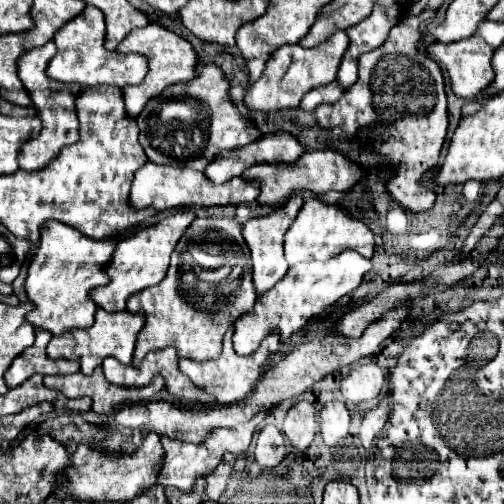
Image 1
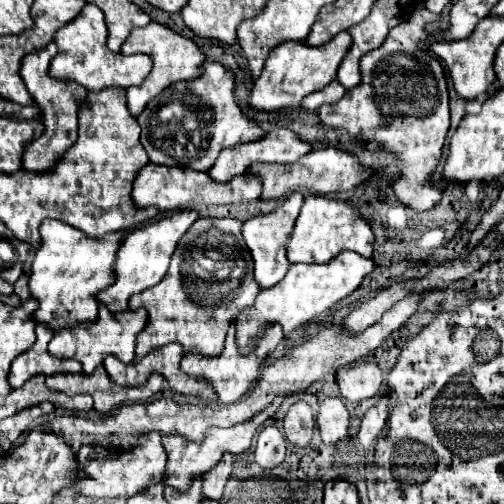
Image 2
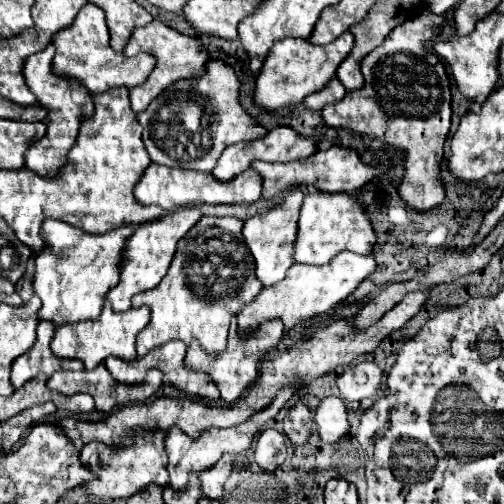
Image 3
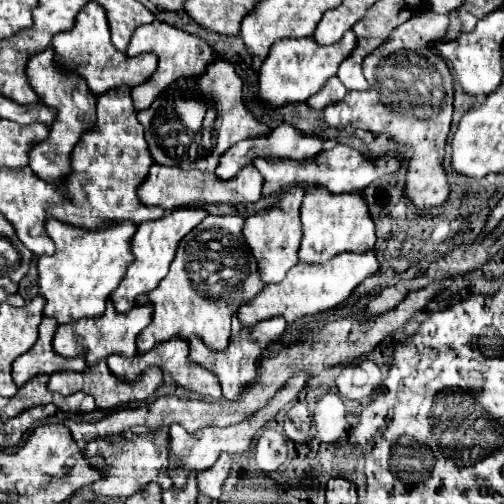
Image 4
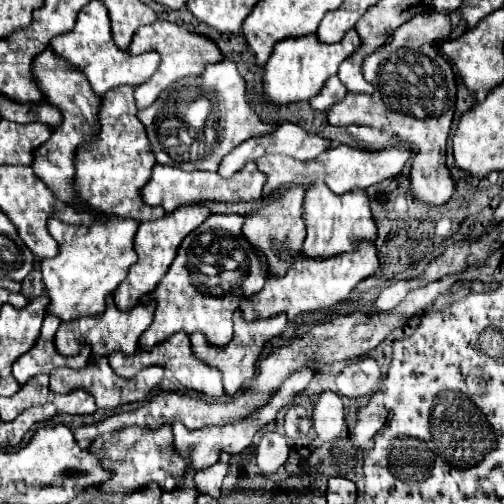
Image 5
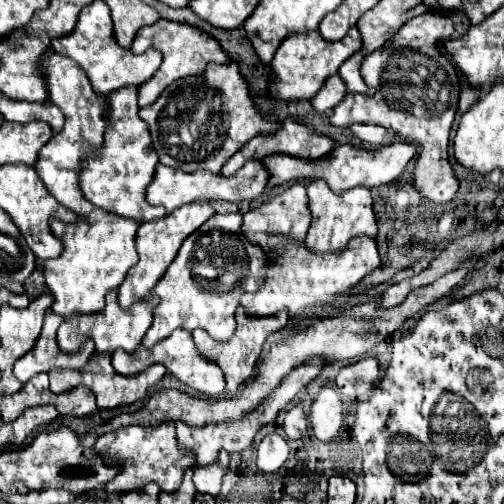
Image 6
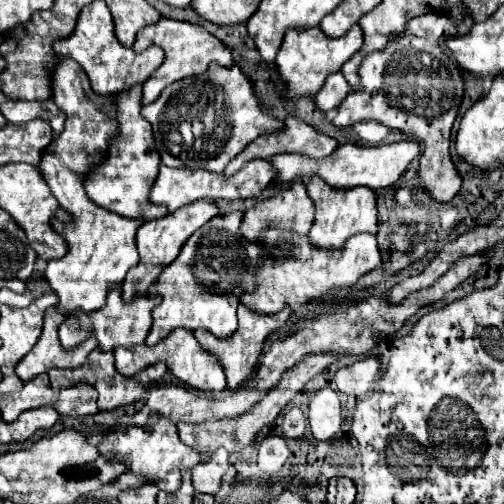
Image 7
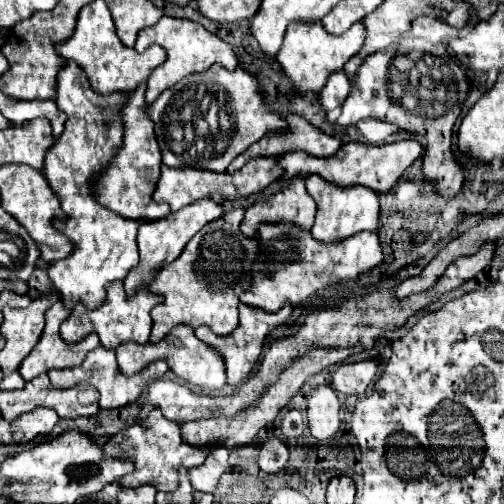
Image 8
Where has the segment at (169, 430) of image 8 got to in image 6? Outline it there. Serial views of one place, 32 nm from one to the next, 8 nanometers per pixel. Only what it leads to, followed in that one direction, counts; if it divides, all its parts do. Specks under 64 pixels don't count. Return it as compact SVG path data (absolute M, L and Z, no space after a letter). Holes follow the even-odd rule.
M172 422L114 430L100 438L96 450L100 456L104 456L106 464L116 464L122 468L122 472L108 484L108 488L116 492L130 492L142 488L148 482L156 482L164 492L176 492L176 488L180 488L184 468L193 468L196 464L194 454L188 452L188 448L184 448L182 444L178 444L176 428Z

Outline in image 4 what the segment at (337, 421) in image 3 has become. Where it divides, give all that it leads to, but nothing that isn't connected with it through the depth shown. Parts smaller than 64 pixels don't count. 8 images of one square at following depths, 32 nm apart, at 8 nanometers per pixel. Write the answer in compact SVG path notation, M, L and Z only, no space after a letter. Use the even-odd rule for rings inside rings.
M326 394L318 400L316 406L320 406L320 416L318 412L314 412L314 426L318 430L318 438L328 444L338 442L348 432L342 400L336 394Z

